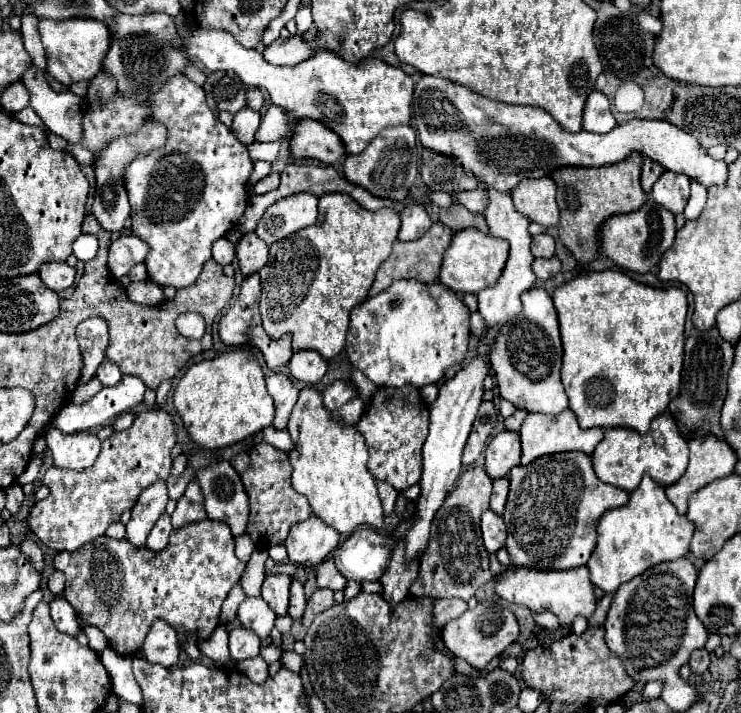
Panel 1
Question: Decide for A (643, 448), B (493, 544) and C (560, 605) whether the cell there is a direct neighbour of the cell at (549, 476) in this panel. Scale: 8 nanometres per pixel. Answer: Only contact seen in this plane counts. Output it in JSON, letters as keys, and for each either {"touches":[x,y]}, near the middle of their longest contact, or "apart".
{"A":{"touches":[606,482]},"B":{"touches":[506,529]},"C":{"touches":[546,570]}}

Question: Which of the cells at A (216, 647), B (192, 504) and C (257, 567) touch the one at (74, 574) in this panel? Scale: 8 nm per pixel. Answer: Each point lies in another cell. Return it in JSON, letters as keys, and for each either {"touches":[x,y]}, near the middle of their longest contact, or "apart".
{"A":{"touches":[210,635]},"B":{"touches":[190,522]},"C":{"touches":[243,570]}}

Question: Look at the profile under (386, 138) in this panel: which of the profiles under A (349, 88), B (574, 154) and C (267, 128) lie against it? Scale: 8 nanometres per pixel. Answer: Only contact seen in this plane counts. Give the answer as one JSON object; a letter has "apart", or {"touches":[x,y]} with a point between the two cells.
{"A":{"touches":[376,135]},"B":{"touches":[417,134]},"C":"apart"}

